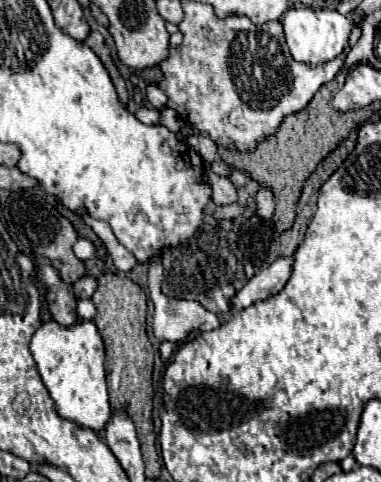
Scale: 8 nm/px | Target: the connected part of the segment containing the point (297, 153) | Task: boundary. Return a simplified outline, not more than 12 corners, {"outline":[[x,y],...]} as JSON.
{"outline":[[331,84],[253,152],[221,160],[273,188],[273,222],[291,228],[303,182],[357,128]]}

